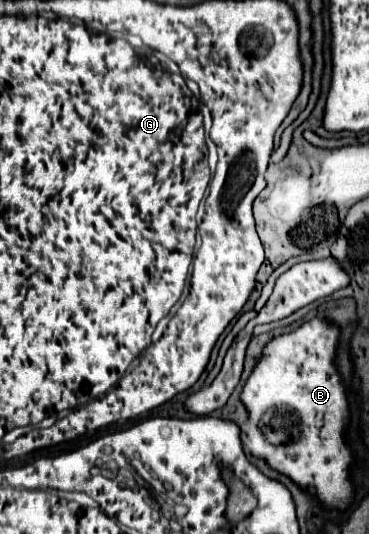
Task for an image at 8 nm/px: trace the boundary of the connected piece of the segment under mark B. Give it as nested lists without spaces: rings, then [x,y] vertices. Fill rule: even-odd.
[[[311,319],[299,329],[275,337],[263,351],[249,381],[243,387],[241,399],[249,409],[249,441],[247,449],[263,457],[273,469],[291,477],[301,487],[313,487],[327,507],[345,509],[353,499],[349,479],[351,455],[343,441],[343,431],[349,421],[349,407],[345,389],[333,367],[339,329],[325,319]],[[275,407],[291,407],[299,413],[301,433],[287,445],[273,445],[267,441],[259,423],[261,417]]]

